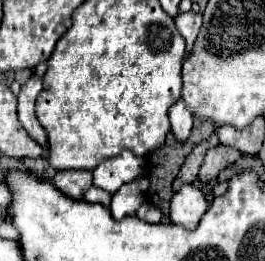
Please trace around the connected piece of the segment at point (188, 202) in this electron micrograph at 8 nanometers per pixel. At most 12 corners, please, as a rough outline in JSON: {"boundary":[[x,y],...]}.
{"boundary":[[183,184],[171,198],[169,218],[195,228],[207,200],[193,184]]}

